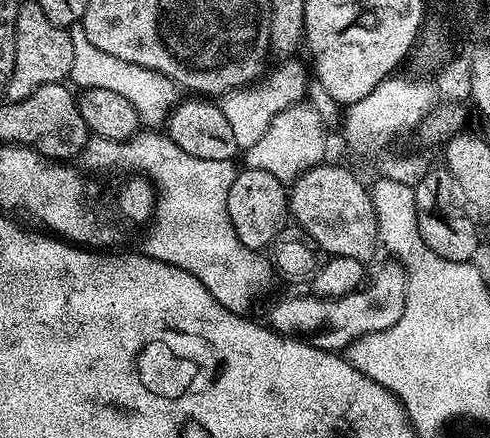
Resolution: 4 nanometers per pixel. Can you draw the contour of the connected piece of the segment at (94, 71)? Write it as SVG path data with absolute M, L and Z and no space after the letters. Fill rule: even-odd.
M80 28L70 30L72 40L72 68L69 81L82 90L92 88L109 88L119 96L124 96L132 108L136 108L138 121L143 127L158 128L167 121L170 113L180 101L179 87L168 76L146 68L140 64L128 64L128 60L120 60L117 56L108 56L108 52L100 52L92 40Z

